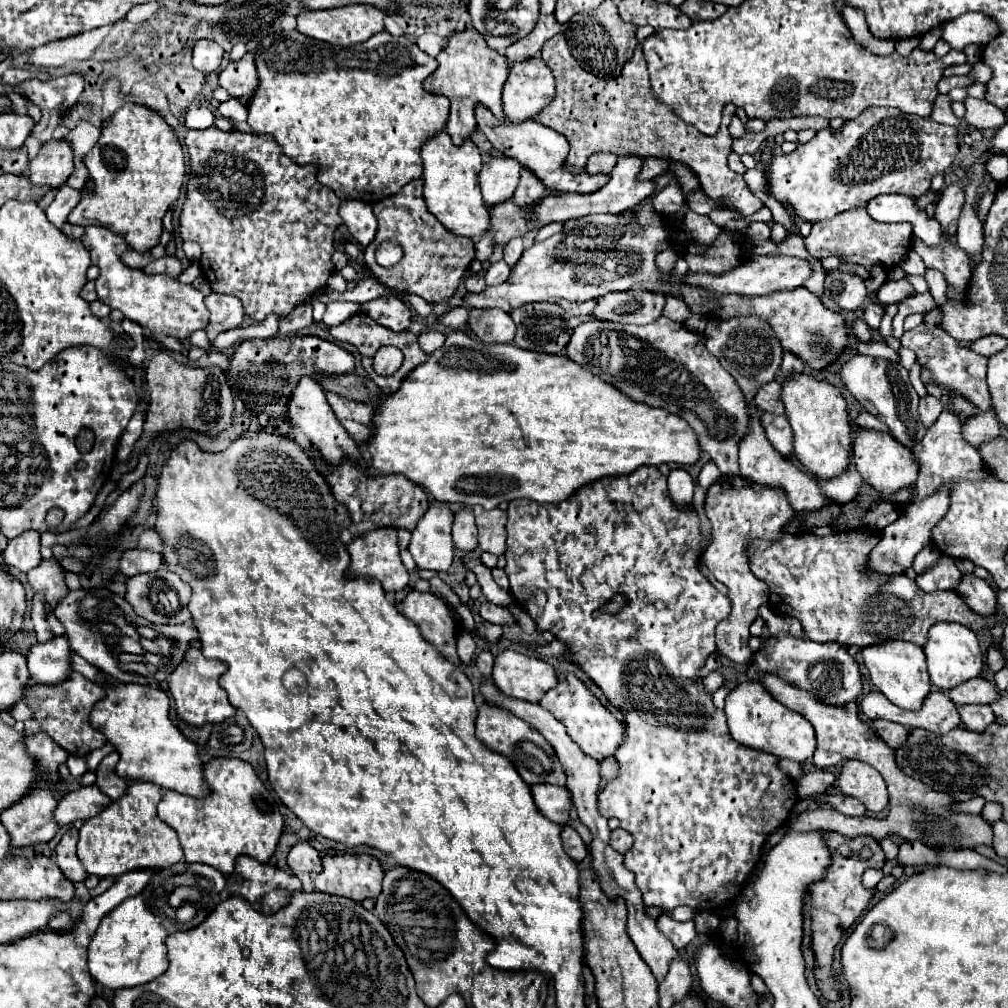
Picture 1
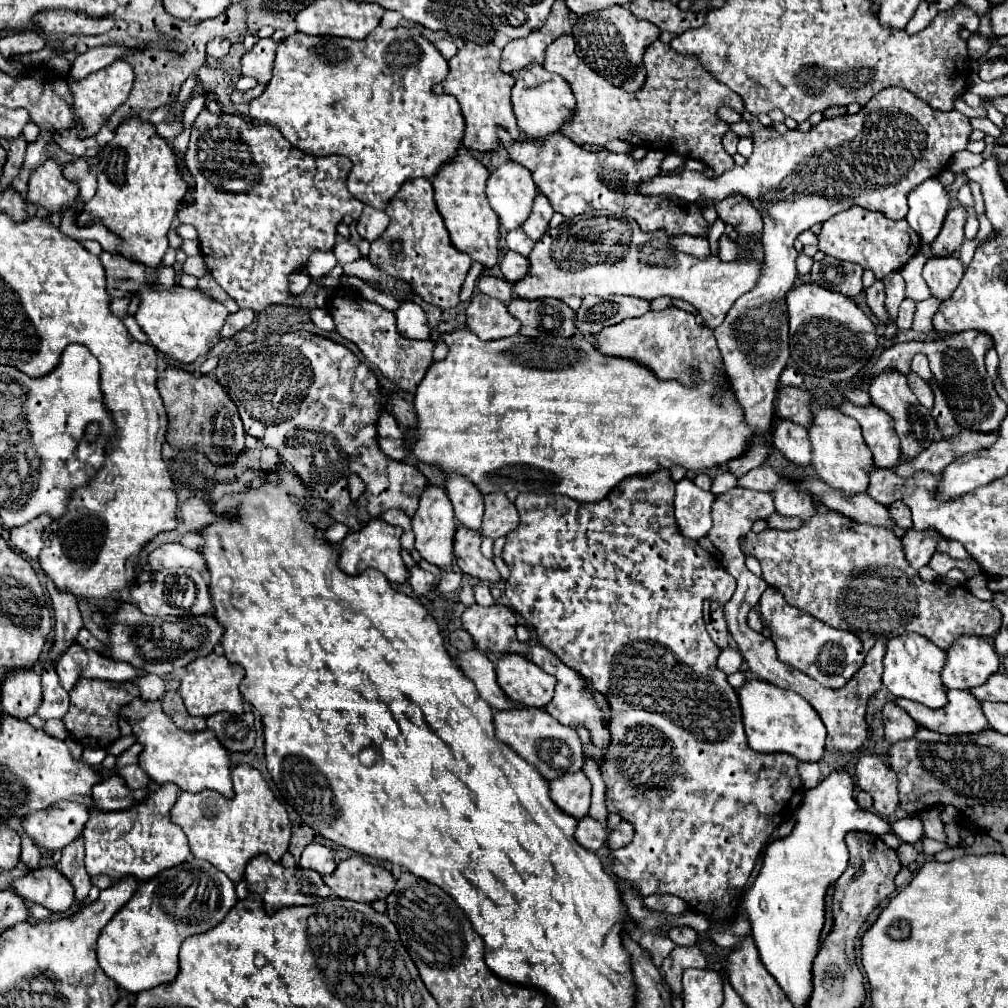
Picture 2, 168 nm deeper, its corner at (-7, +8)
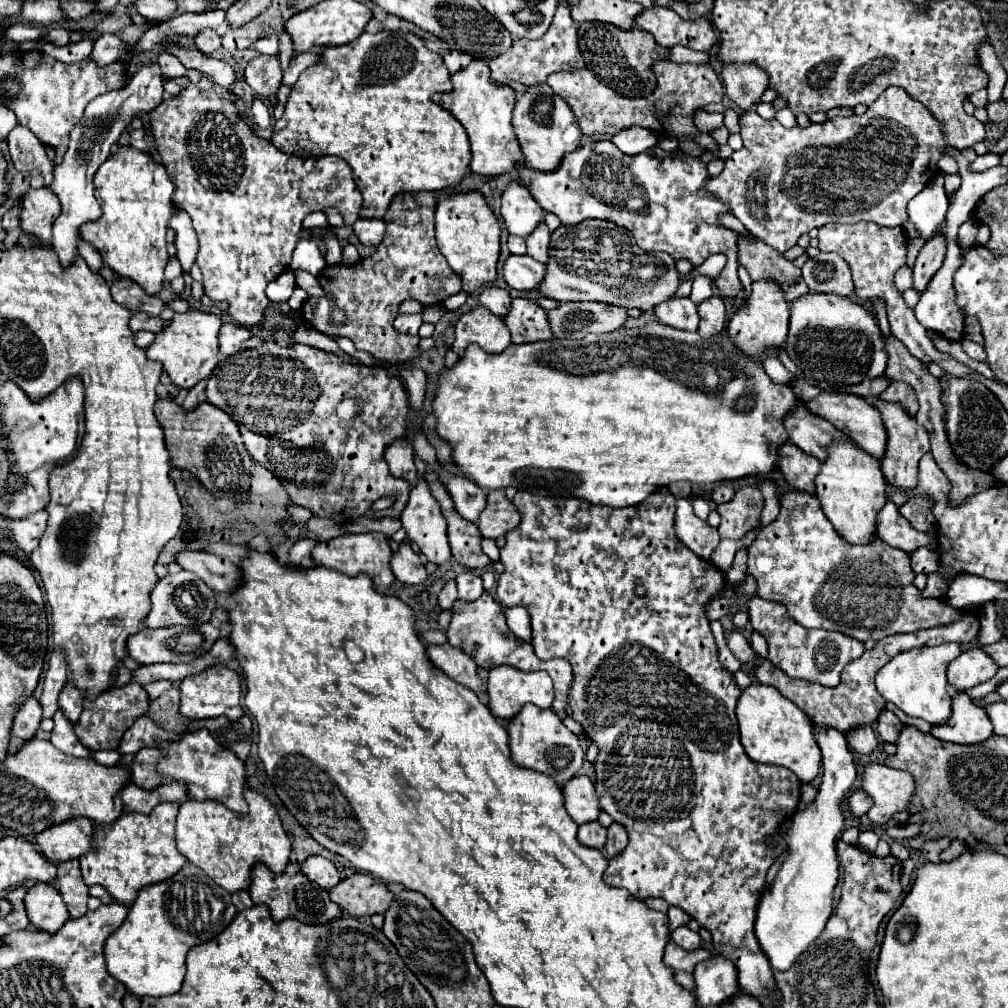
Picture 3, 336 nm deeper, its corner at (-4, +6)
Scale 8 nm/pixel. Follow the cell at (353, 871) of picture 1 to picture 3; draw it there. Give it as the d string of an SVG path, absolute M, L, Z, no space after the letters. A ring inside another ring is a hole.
M356 873L348 879L342 879L328 893L330 899L352 917L372 917L376 913L384 915L394 901L394 895L380 879L374 879L364 873Z

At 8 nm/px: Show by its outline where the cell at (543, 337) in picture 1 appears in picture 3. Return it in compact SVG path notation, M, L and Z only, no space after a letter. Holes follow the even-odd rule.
M514 299L508 317L504 319L512 343L534 343L534 341L550 341L550 325L546 321L546 311L530 299Z

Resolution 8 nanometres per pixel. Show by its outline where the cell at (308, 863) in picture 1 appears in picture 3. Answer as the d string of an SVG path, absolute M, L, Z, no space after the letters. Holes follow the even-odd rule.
M320 855L308 857L304 861L304 865L302 865L302 873L306 877L310 877L310 881L318 883L322 889L332 889L342 879L340 873L338 873L338 869L334 867L334 863L330 859L320 857Z

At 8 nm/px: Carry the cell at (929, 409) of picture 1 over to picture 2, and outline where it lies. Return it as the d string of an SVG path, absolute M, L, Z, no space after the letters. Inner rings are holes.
M915 371L909 373L909 385L913 387L913 393L917 395L919 403L927 409L933 409L933 403L935 403L935 393L931 389L931 385L927 381L923 381Z

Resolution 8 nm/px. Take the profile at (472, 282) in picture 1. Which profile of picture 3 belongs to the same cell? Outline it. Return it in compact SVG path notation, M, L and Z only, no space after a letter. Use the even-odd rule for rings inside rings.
M496 285L486 287L486 289L480 293L478 301L480 301L480 305L484 305L486 309L490 309L494 315L498 315L498 317L502 317L502 319L508 315L510 303L512 303L508 291L506 291L506 289L500 289L500 287L496 287Z

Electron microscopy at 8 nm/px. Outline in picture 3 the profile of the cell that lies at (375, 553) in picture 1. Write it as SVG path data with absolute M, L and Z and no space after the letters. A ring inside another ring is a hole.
M346 533L336 539L318 543L312 551L312 559L316 565L330 567L330 569L336 569L346 575L366 573L368 577L372 577L374 585L378 585L378 587L390 587L394 581L394 575L390 573L390 565L388 565L390 557L392 557L392 551L390 551L390 545L388 545L388 539L384 533L360 533L360 535Z

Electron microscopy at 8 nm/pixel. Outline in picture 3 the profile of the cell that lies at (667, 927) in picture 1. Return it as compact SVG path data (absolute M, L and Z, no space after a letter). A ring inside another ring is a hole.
M678 927L676 931L672 931L672 941L686 949L686 951L692 951L692 949L698 949L700 947L700 935L690 931L688 927Z

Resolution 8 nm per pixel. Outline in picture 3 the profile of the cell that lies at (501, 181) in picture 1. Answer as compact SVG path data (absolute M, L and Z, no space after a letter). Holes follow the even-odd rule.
M510 183L502 195L502 219L512 235L528 237L542 221L544 211L534 201L530 191L520 183Z

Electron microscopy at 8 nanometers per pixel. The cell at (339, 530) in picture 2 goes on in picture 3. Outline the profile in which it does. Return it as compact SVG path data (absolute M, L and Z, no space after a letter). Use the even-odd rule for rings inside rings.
M308 537L296 541L296 543L290 547L290 551L288 551L288 553L290 553L288 565L290 565L290 567L300 567L302 559L304 559L306 555L310 555L310 551L314 549L314 545L316 545L316 541L312 541L312 539L308 539Z

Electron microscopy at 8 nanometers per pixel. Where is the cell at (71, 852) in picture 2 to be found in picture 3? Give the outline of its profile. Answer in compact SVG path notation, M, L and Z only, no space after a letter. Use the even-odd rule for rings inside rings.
M72 859L72 861L58 865L56 889L60 891L72 919L82 917L88 911L86 901L88 901L90 893L88 893L88 887L84 885L84 881L82 881L78 859Z

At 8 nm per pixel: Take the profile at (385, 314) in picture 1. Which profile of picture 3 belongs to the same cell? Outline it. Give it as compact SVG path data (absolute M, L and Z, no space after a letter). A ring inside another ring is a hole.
M398 315L396 321L394 321L394 327L396 331L400 333L408 333L408 335L416 335L418 329L422 325L422 315Z

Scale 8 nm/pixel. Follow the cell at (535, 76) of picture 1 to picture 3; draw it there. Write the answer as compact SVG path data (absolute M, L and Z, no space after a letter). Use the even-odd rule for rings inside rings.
M536 85L528 87L526 93L522 93L514 107L514 119L512 119L516 137L520 141L520 147L526 157L526 165L530 169L550 173L560 167L566 153L580 147L582 129L572 113L572 109L550 89L550 85Z

